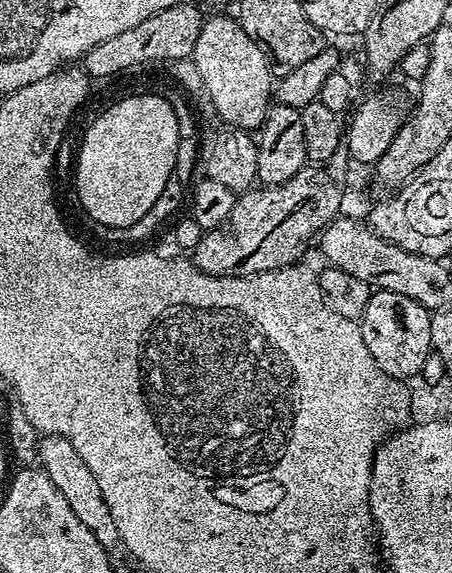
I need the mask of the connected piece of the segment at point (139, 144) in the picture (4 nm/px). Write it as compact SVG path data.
M138 93L135 97L122 97L115 105L110 105L90 126L86 129L86 134L82 137L82 146L78 149L78 201L82 204L82 209L95 221L98 225L106 225L107 230L111 229L127 229L132 227L132 223L136 223L140 219L144 219L144 215L148 215L148 211L152 208L152 203L156 203L156 199L160 199L160 191L164 191L164 187L168 183L168 175L172 175L172 171L176 167L176 151L180 143L180 127L178 126L178 116L174 113L173 104L162 97L157 97L154 93Z

